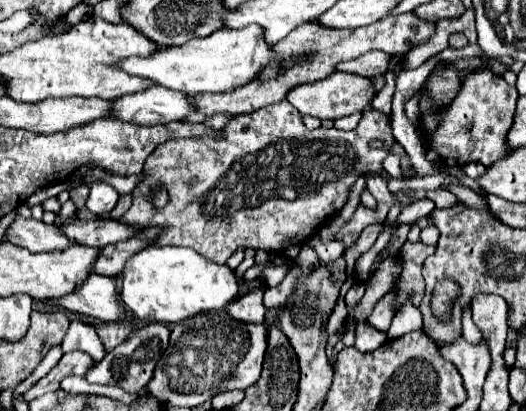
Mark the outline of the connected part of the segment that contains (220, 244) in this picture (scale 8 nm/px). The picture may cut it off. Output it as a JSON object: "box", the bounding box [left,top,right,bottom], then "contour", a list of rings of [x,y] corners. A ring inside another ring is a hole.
{"box":[116,101,394,263],"contour":[[[280,101],[262,107],[256,113],[230,119],[222,127],[220,137],[204,135],[200,139],[176,139],[160,145],[144,163],[146,179],[134,189],[132,207],[116,221],[136,229],[158,227],[160,235],[152,245],[192,247],[214,263],[226,263],[234,251],[248,247],[280,253],[290,245],[298,245],[306,241],[306,237],[316,235],[324,221],[344,207],[348,191],[360,173],[380,173],[382,159],[388,155],[392,143],[394,137],[386,115],[376,109],[366,109],[362,121],[352,131],[340,131],[334,127],[318,127],[310,131],[304,127],[300,113],[288,101]],[[376,139],[384,143],[382,149],[370,147]],[[154,185],[166,185],[168,189],[170,201],[162,209],[156,209],[148,197]]]}

